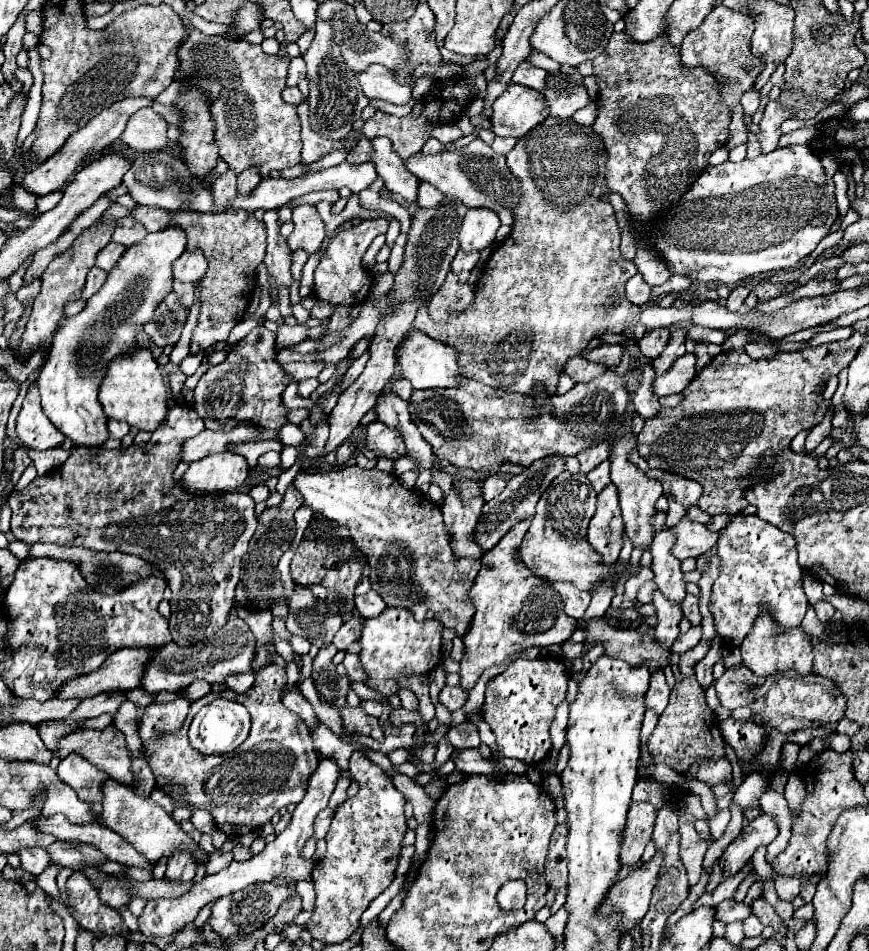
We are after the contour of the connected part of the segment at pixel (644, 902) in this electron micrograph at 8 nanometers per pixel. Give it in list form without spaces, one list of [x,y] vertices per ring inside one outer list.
[[[657,852],[653,860],[611,886],[611,892],[607,894],[607,908],[603,908],[603,912],[623,912],[623,930],[635,928],[647,914],[661,862],[663,856]]]

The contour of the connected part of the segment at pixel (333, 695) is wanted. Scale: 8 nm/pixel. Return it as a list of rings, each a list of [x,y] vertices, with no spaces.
[[[331,644],[329,648],[321,648],[319,654],[313,658],[313,672],[311,672],[311,680],[317,688],[317,692],[335,708],[343,708],[347,702],[347,694],[349,694],[349,678],[347,676],[339,676],[335,672],[335,664],[331,662],[331,658],[335,656],[337,648]]]

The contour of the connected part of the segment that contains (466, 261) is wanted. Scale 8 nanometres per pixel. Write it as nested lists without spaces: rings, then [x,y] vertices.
[[[459,250],[455,260],[451,262],[451,270],[455,274],[459,274],[461,270],[471,270],[477,260],[479,260],[479,252],[463,252],[463,250]]]

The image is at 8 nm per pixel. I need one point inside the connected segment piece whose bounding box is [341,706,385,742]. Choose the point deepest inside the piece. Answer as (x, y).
(355, 720)

